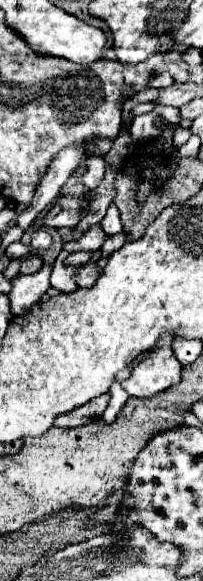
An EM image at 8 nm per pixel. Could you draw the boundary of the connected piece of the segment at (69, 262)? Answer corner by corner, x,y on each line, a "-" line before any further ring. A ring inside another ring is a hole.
71,252
65,258
65,266
83,266
85,262
89,262
93,258
95,252

